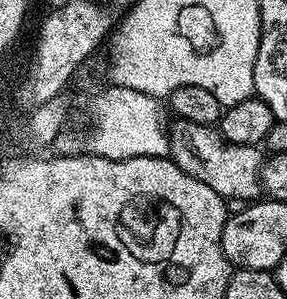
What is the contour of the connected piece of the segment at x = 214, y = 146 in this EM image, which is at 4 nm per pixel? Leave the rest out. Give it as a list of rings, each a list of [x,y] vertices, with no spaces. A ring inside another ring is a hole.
[[[178,119],[172,122],[169,125],[169,157],[177,167],[181,167],[185,175],[201,179],[205,187],[213,187],[213,191],[217,191],[217,195],[224,199],[239,201],[235,203],[251,203],[260,196],[265,153],[259,145],[230,145],[214,125],[189,123]]]

